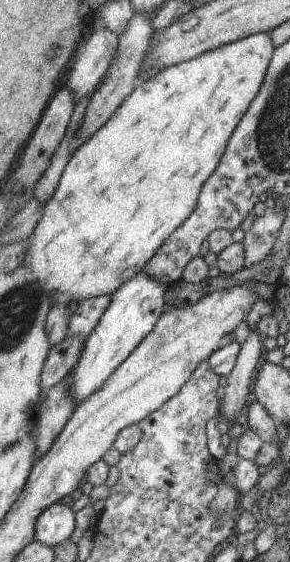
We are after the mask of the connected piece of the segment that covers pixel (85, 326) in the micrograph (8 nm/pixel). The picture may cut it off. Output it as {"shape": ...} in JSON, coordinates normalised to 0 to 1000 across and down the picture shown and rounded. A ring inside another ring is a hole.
{"shape":[[[379,527],[297,530],[241,543],[248,562],[238,566],[234,596],[272,598],[286,607],[324,587],[379,541]]]}

